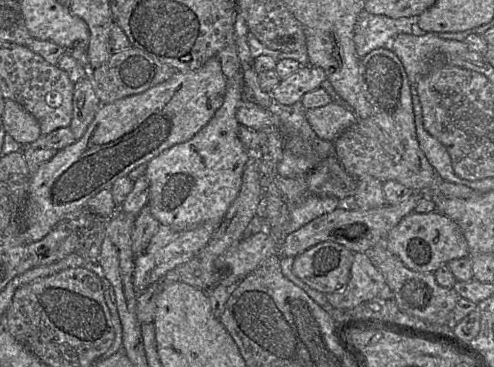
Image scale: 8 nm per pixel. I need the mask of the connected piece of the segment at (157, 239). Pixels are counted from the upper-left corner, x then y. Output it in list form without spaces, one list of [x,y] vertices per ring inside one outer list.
[[[203,224],[194,228],[176,231],[159,225],[145,251],[134,258],[133,285],[138,294],[162,278],[168,271],[186,263],[198,254],[210,241],[218,224]]]

